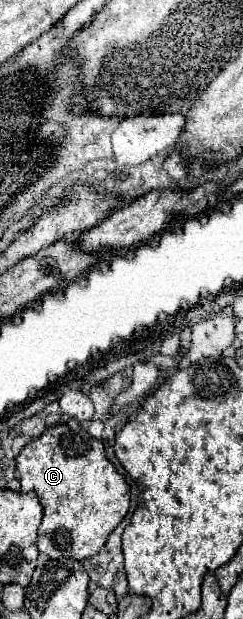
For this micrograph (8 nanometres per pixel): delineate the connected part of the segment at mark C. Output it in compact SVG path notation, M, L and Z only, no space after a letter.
M58 424L48 428L40 438L32 440L24 446L20 456L16 458L18 480L22 484L22 492L36 492L40 504L44 506L44 518L38 528L38 552L48 554L50 558L76 558L86 560L102 550L110 532L124 520L130 508L130 488L124 476L108 462L104 456L102 440L96 440L82 426Z

